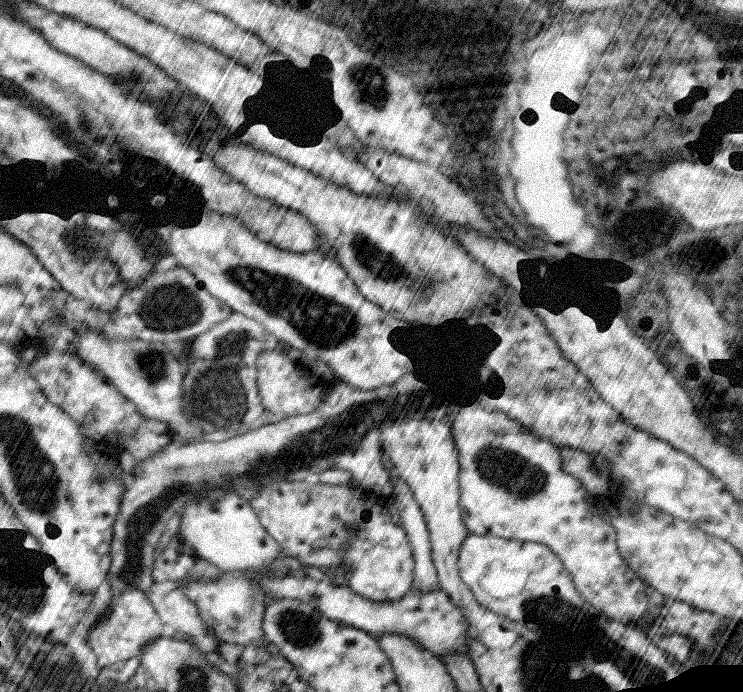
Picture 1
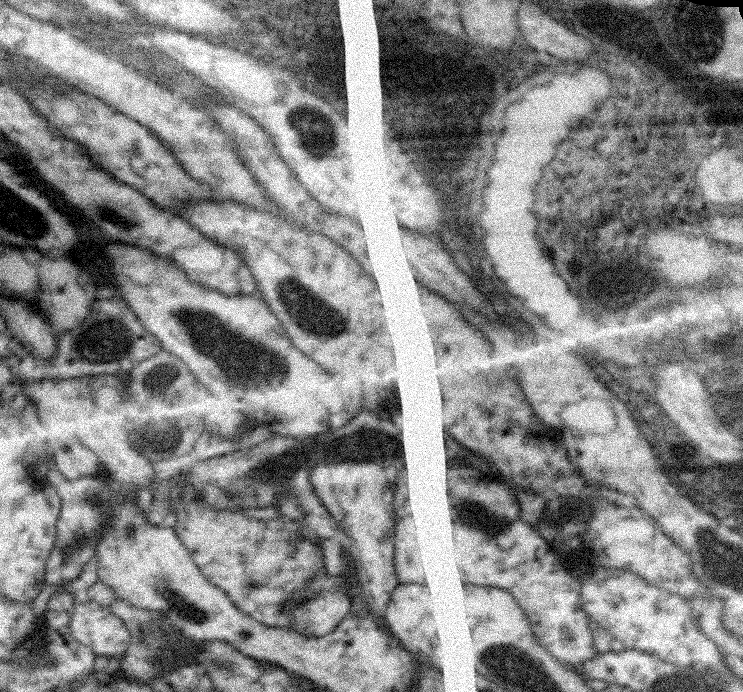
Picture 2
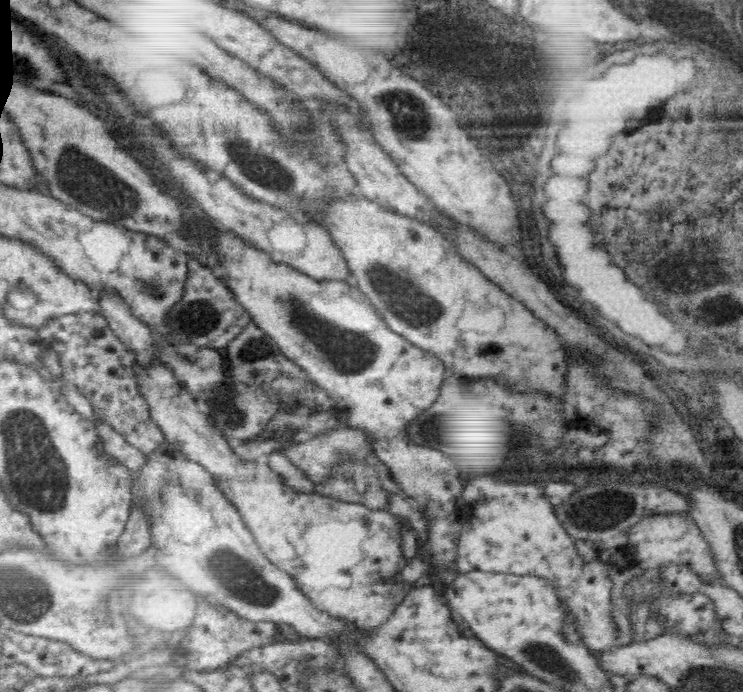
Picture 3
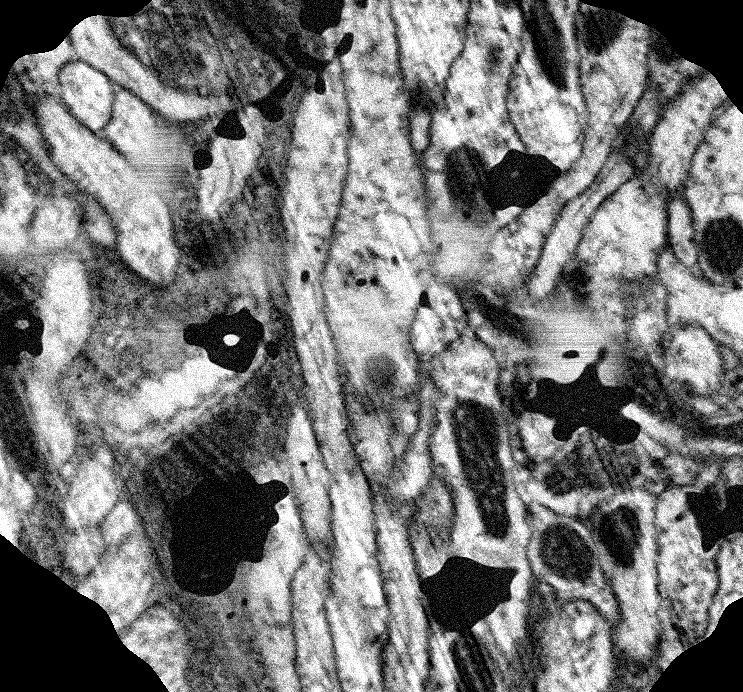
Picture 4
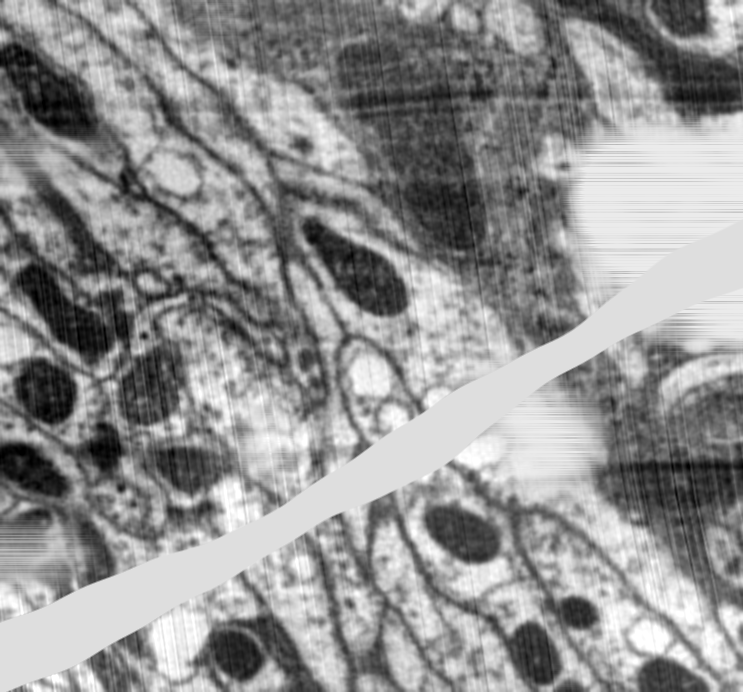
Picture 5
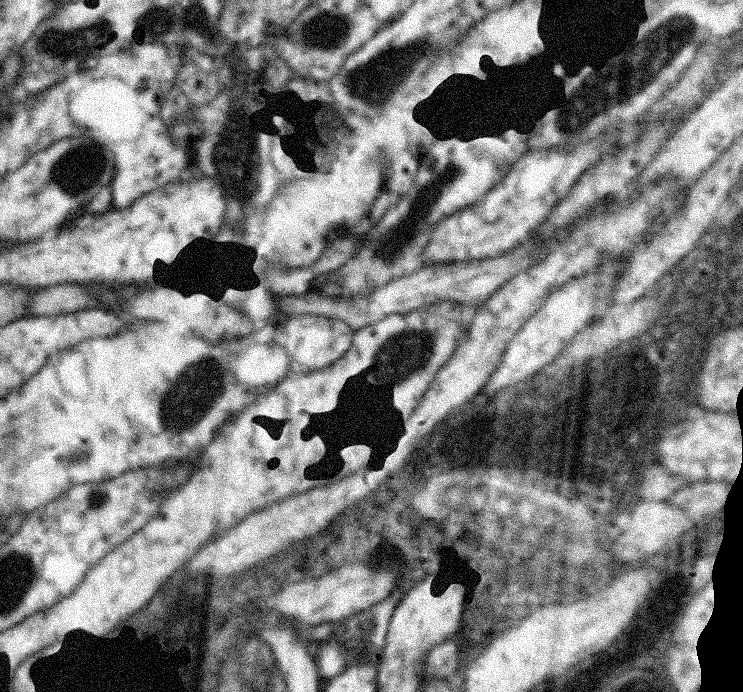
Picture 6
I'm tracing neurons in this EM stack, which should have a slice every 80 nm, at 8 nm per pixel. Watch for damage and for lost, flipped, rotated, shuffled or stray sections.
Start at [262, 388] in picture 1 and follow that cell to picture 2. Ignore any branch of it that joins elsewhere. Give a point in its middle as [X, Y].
[219, 420]

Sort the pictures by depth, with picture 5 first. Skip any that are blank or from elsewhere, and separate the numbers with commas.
5, 6, 4, 1, 2, 3

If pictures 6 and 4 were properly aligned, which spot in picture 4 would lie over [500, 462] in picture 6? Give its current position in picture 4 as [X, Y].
[235, 397]

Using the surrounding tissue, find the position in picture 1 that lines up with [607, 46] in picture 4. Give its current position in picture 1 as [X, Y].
[526, 666]

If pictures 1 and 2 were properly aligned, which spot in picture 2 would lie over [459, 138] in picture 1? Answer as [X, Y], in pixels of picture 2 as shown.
[429, 186]

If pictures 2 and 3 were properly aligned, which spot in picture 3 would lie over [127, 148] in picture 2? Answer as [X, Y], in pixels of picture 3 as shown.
[220, 126]

